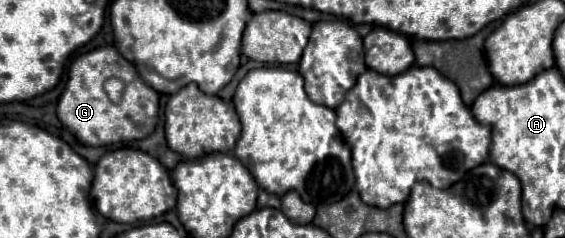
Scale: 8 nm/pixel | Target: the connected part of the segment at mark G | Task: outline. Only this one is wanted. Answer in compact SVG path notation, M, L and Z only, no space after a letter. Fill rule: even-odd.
M102 47L90 53L80 55L70 71L68 71L68 83L64 93L58 99L58 119L64 127L68 127L84 145L90 147L102 147L112 145L120 141L136 141L148 137L158 123L158 105L160 95L148 87L140 75L136 75L136 69L132 63L128 63L114 47ZM110 77L118 77L126 83L122 101L116 105L108 99L104 93L104 81Z

